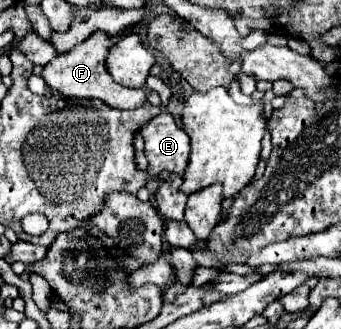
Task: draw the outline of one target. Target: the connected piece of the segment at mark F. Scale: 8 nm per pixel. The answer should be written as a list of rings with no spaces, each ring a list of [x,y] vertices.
[[[95,31],[89,39],[85,39],[83,43],[75,45],[71,51],[67,53],[61,53],[57,55],[49,65],[45,65],[43,69],[43,79],[45,83],[53,89],[53,91],[59,91],[67,97],[85,97],[85,99],[101,99],[105,101],[109,107],[113,109],[139,109],[147,103],[147,95],[149,91],[143,89],[143,91],[137,91],[137,89],[129,89],[129,87],[123,87],[119,83],[115,83],[107,71],[107,65],[105,65],[105,59],[107,59],[107,53],[111,51],[111,47],[115,45],[117,37],[113,35],[107,35],[103,31]]]

